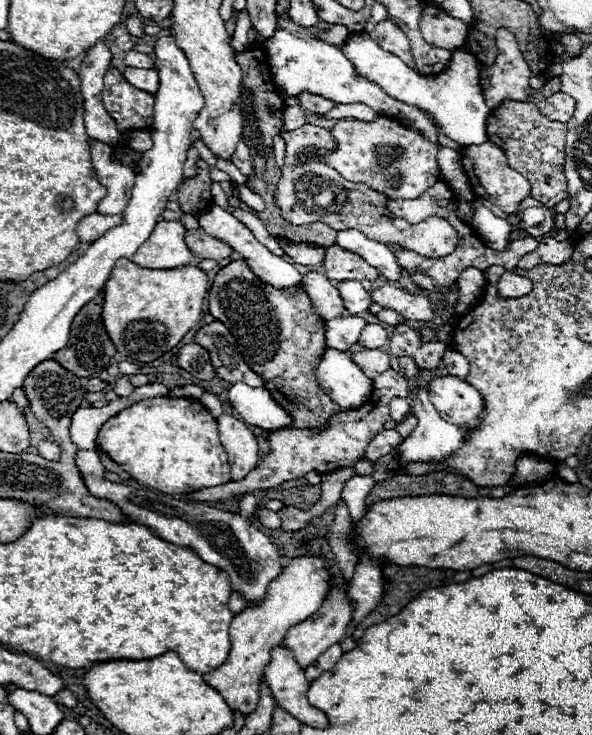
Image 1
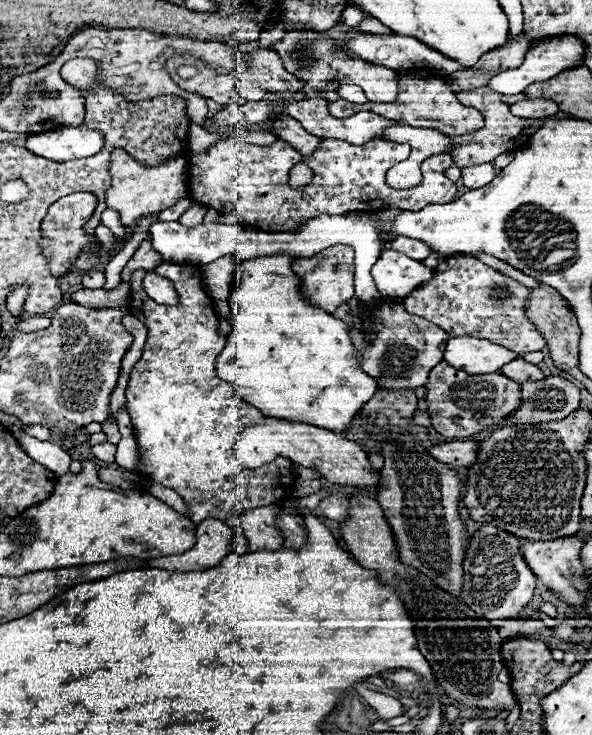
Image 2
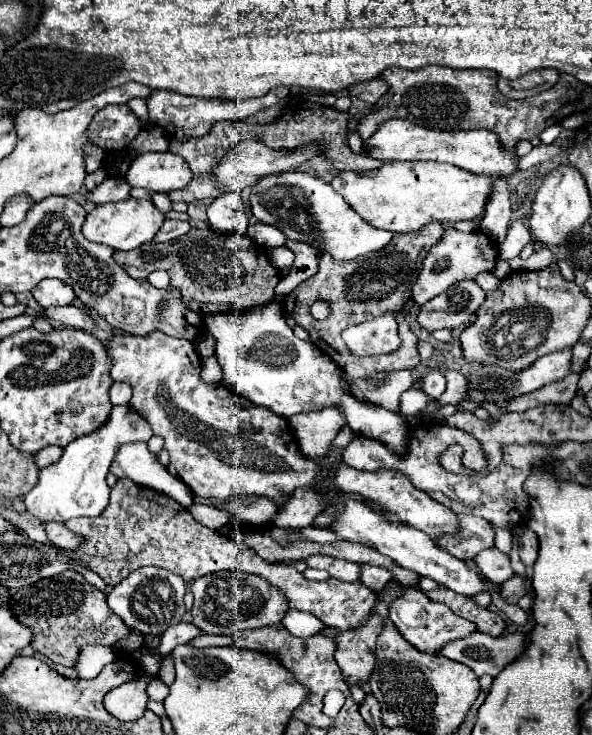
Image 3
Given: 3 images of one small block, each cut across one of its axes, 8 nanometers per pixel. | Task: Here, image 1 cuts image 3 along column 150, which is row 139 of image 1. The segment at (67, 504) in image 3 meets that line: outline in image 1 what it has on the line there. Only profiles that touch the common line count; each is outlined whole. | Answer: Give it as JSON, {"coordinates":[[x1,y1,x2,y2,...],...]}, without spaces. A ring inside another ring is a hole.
{"coordinates":[[276,30,276,34,266,40,264,44,268,62,270,62,270,72,274,78,274,86,278,90,278,94,282,98,290,98,290,96,298,96,302,92,310,92,310,94,322,94,324,98,334,100,336,104,366,104,370,106,374,112,390,116,390,114,402,114,402,116,390,116,390,118,398,118,402,124,414,128,414,130,422,130,422,134,426,138,430,138,432,142,436,140,436,130,430,124,430,120,426,118,426,114,416,108,416,106,408,106,404,102,398,102,394,98,390,98,388,94,384,94,384,90,380,86,376,86,374,82,368,82,366,78,362,78,352,62,344,56,344,52,338,46,320,42,316,38,296,38,292,34,288,34,286,30]]}

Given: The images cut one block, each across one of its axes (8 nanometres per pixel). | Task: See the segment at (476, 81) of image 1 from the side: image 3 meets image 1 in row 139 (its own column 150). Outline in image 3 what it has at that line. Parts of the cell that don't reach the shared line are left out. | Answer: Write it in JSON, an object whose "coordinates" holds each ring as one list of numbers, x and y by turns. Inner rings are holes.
{"coordinates":[[144,442,122,446,112,460,110,472,118,478,130,478,140,486,148,486,162,494,168,494,184,508,190,508,194,502,192,490,188,490,188,486,184,486,184,482,180,482,176,476,168,474,166,466,154,452,148,450,148,444]]}

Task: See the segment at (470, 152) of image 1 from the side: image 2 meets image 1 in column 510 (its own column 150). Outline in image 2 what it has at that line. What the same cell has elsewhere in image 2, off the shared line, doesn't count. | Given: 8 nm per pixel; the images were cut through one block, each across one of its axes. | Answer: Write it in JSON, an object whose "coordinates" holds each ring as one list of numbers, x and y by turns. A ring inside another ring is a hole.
{"coordinates":[[114,148,110,156,110,188,106,190,108,208,120,214,120,222,124,226,134,224,140,216,166,210,174,206,178,200,188,198,188,162,186,158,172,158,156,168,146,168,122,148]]}

